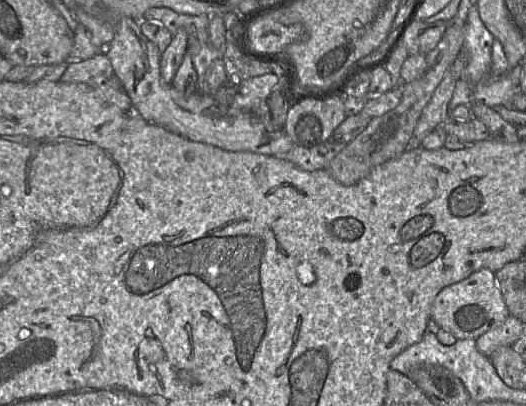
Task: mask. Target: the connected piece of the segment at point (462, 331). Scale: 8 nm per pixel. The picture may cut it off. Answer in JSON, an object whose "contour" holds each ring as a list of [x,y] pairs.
{"contour":[[[482,268],[467,278],[443,288],[435,297],[431,318],[457,339],[476,339],[510,316],[495,273]]]}

